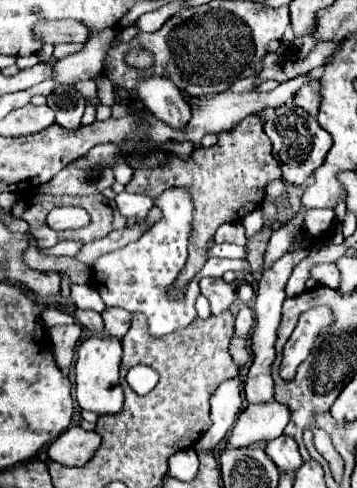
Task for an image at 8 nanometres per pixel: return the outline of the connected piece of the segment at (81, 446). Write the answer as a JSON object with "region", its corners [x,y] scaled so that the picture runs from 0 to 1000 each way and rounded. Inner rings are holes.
{"region":[[[204,871],[132,916],[132,932],[171,953],[221,957],[261,936],[277,908],[283,895],[272,895],[266,883],[238,883],[221,871]]]}

